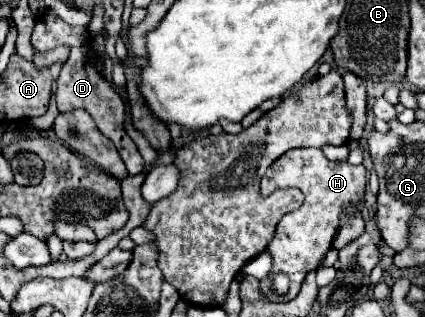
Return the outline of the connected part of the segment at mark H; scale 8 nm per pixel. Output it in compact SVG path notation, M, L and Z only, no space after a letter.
M292 149L268 167L260 183L262 195L270 195L272 191L286 187L300 189L306 199L300 211L284 215L284 219L278 223L276 237L270 241L266 251L272 255L272 275L286 273L290 277L290 291L288 295L274 295L270 291L272 277L264 277L264 281L260 281L260 293L266 297L266 301L292 301L298 295L306 273L320 267L326 251L332 247L334 233L338 231L342 207L354 199L364 197L366 169L362 165L328 161L322 149Z

